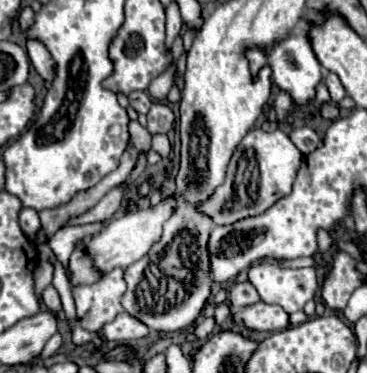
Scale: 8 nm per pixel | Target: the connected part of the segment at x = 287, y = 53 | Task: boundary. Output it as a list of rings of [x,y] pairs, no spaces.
[[[304,30],[298,36],[288,36],[284,42],[280,42],[280,46],[276,46],[276,50],[272,50],[272,54],[260,54],[260,50],[248,50],[248,60],[252,66],[252,74],[256,74],[256,70],[260,70],[260,66],[270,64],[272,82],[276,86],[280,86],[282,90],[290,92],[292,100],[298,106],[304,106],[314,98],[314,88],[322,80],[322,66],[316,60],[316,56],[310,48],[310,42],[308,42],[308,34]]]

